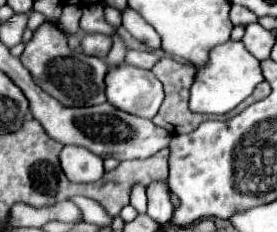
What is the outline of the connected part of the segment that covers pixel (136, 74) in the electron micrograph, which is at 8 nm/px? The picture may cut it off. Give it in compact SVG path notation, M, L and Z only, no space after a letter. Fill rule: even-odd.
M122 65L110 69L106 75L106 97L108 103L130 115L142 115L154 119L164 99L162 83L152 71Z

